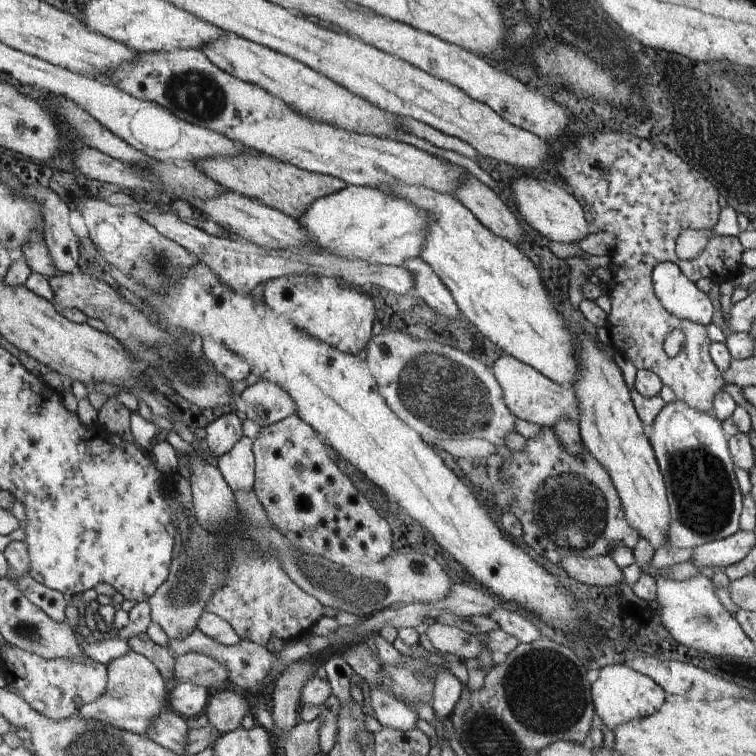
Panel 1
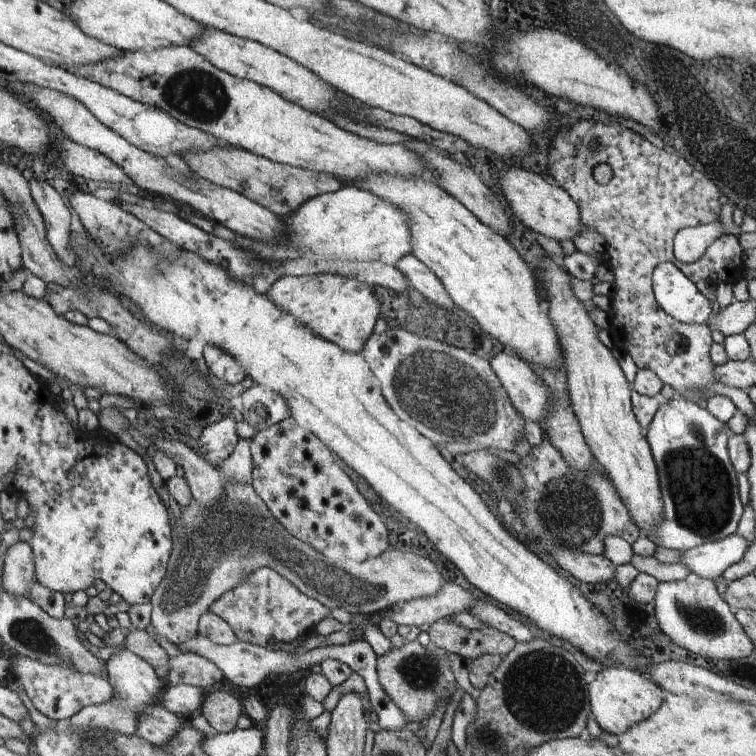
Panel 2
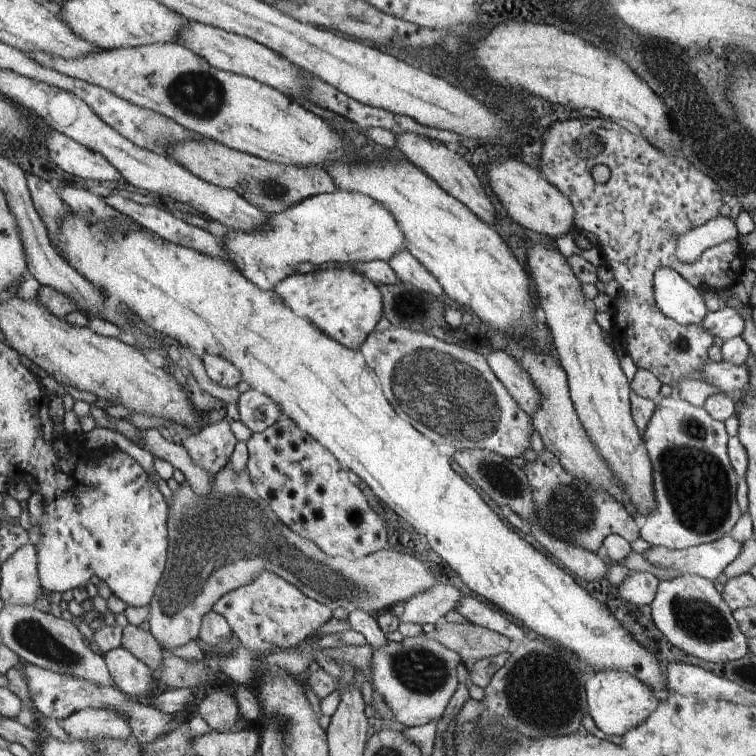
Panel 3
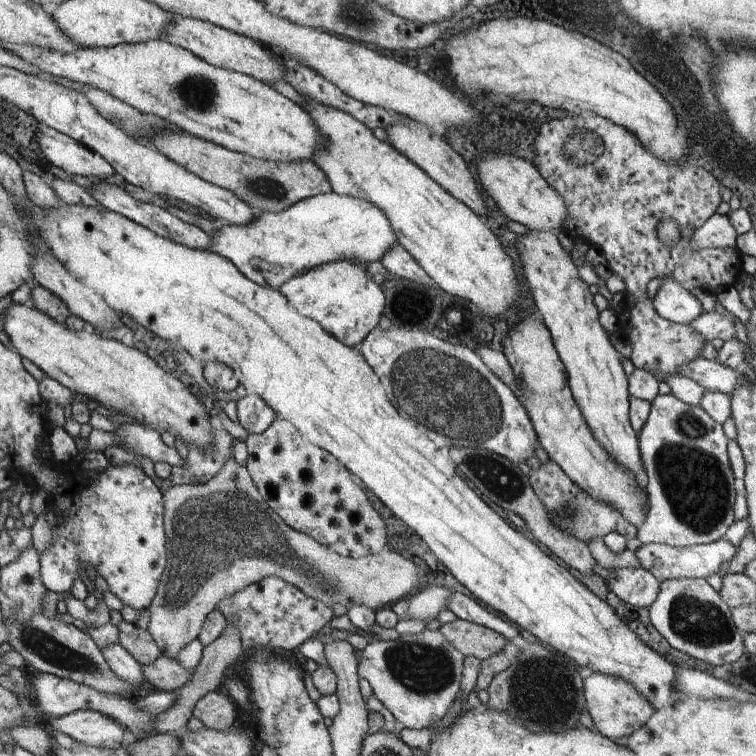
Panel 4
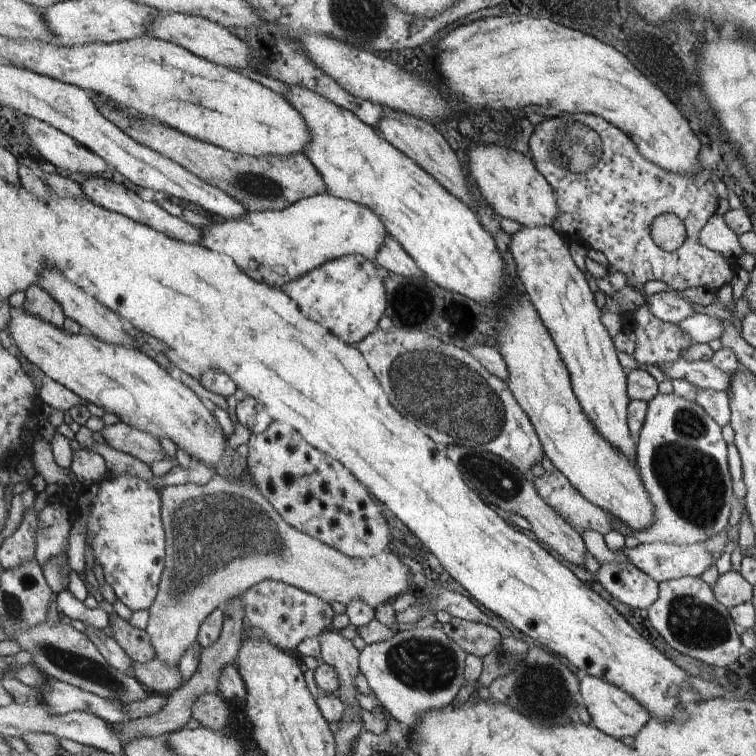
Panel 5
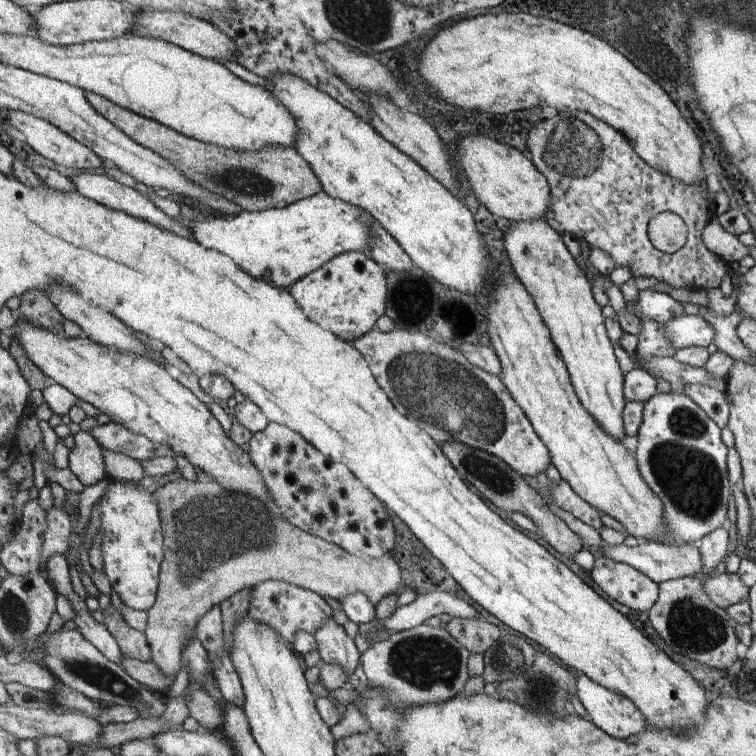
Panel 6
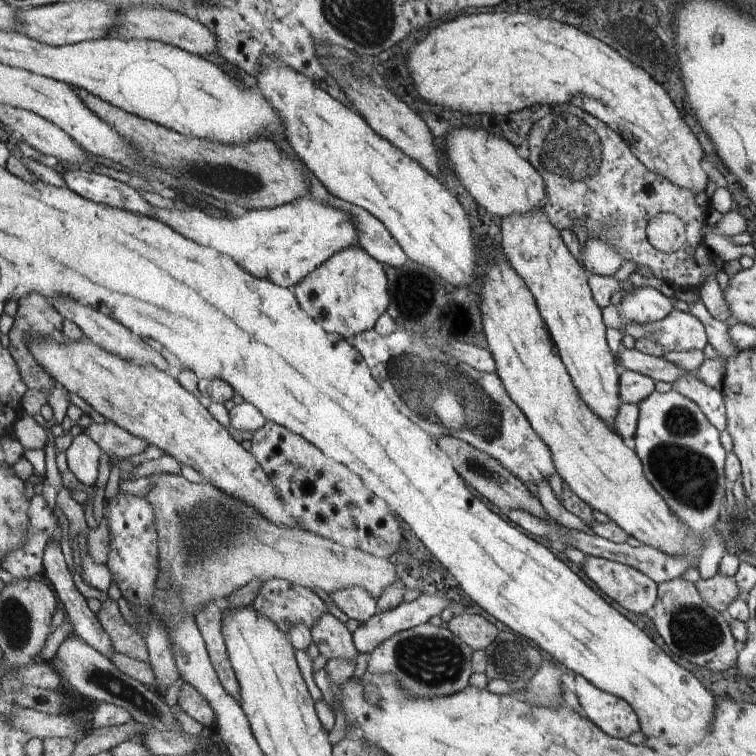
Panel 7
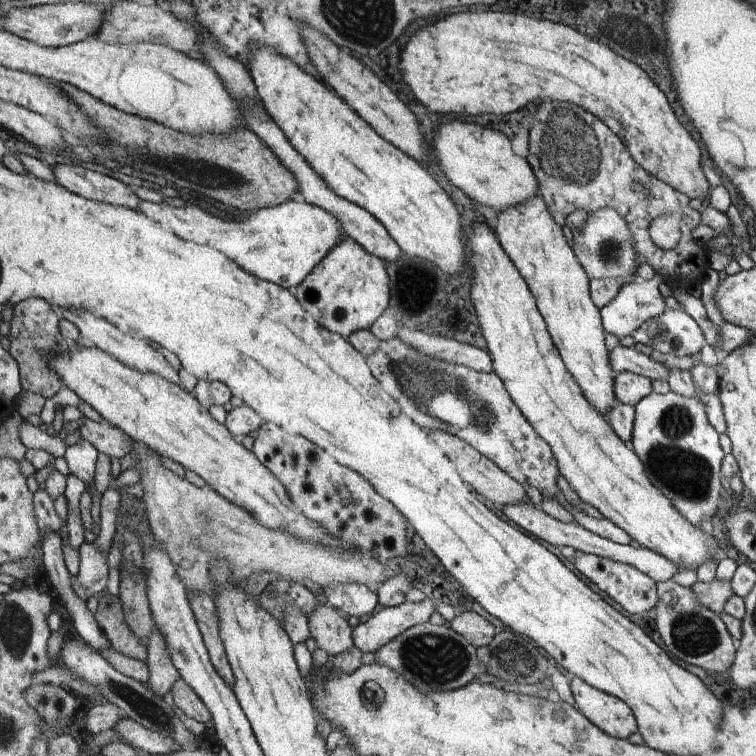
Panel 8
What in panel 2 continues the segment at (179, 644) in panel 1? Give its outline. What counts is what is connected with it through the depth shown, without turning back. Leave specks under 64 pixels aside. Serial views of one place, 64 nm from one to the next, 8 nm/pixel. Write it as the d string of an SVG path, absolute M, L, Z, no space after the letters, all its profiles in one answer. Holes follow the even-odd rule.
M198 633L192 640L177 646L183 653L196 653L213 662L234 686L238 688L256 688L258 684L266 680L271 674L286 674L287 676L298 670L318 664L324 659L340 660L356 671L366 684L368 694L373 706L372 717L377 719L380 728L388 730L400 730L408 724L408 718L402 714L402 710L388 698L384 688L380 684L378 672L376 672L377 654L373 646L363 638L356 642L349 642L344 645L327 645L318 647L306 652L295 653L292 650L272 651L252 643L237 640L231 645L214 644L210 638Z

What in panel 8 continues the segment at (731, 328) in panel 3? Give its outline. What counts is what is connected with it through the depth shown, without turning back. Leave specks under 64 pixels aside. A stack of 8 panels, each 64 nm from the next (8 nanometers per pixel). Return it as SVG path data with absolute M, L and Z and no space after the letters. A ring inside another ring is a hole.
M682 309L664 310L660 316L644 322L631 336L653 351L678 358L696 355L705 345L702 329Z

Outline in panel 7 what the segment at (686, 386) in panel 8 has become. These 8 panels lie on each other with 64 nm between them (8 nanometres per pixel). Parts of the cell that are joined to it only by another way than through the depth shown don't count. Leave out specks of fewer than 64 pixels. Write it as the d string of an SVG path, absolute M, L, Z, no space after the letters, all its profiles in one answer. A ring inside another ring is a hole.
M692 373L680 376L673 383L673 390L678 391L682 396L688 397L690 400L695 401L696 404L699 404L708 421L717 430L720 430L720 432L726 430L726 407L721 391L706 386L706 384L698 380Z

